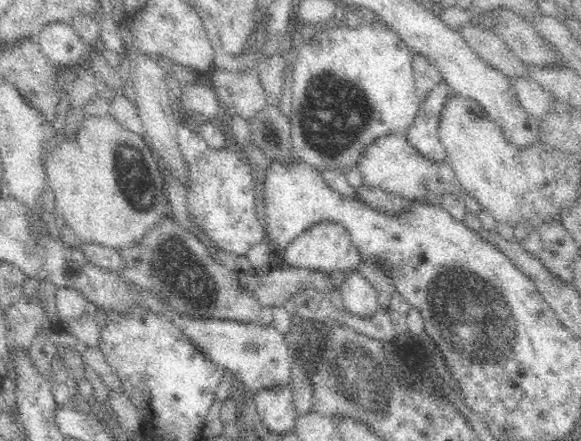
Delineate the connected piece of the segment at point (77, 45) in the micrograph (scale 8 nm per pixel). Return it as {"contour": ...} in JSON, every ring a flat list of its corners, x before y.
{"contour":[[64,22,46,24,36,35,40,51,54,66,76,64,86,54,85,44,75,30]]}

